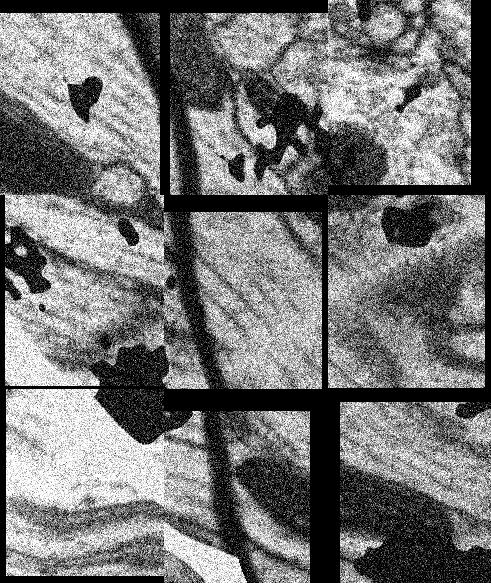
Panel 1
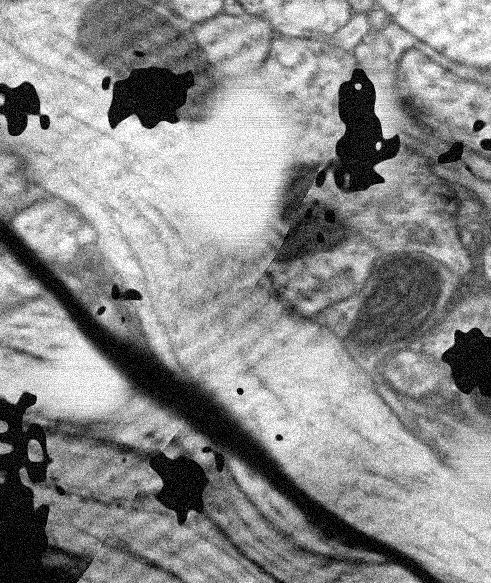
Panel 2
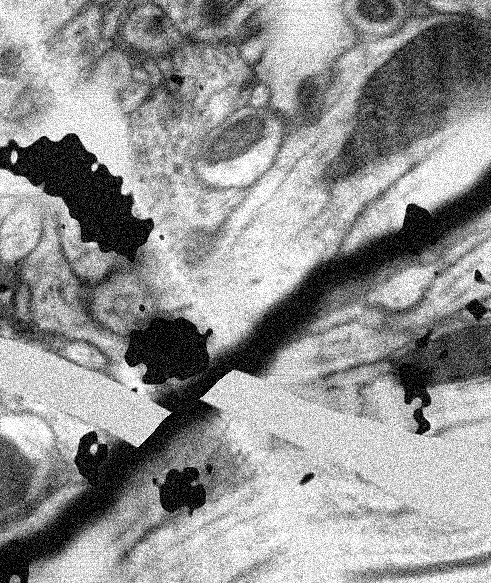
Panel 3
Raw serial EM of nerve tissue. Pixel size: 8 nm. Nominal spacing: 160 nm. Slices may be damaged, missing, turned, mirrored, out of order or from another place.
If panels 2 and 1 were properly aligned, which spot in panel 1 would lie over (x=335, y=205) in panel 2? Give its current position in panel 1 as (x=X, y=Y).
(x=365, y=146)

